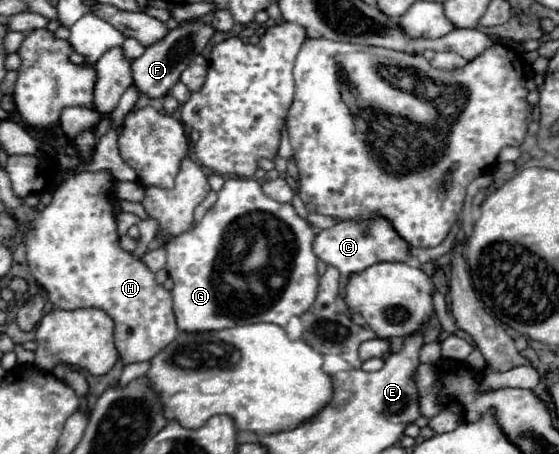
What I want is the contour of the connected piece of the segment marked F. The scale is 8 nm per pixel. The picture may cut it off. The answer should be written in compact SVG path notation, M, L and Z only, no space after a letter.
M204 20L184 22L180 28L170 30L168 36L164 36L156 44L148 46L146 52L140 58L132 60L132 64L130 64L132 86L140 94L146 94L148 98L162 98L162 96L166 96L168 90L178 82L178 78L184 72L184 68L192 62L192 58L196 58L198 54L202 54L202 50L206 48L206 44L208 44L208 40L212 36L214 36L214 30Z

